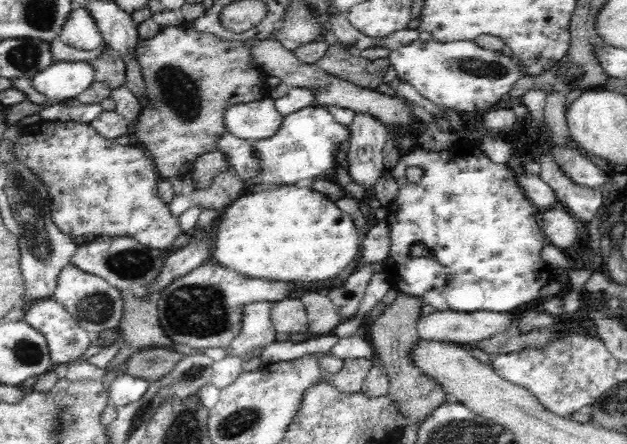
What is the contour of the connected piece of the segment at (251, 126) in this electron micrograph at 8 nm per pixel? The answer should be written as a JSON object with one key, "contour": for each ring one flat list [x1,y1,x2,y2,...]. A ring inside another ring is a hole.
{"contour":[[271,97,232,104,223,114,228,132,252,142,272,137,284,119,275,110]]}

